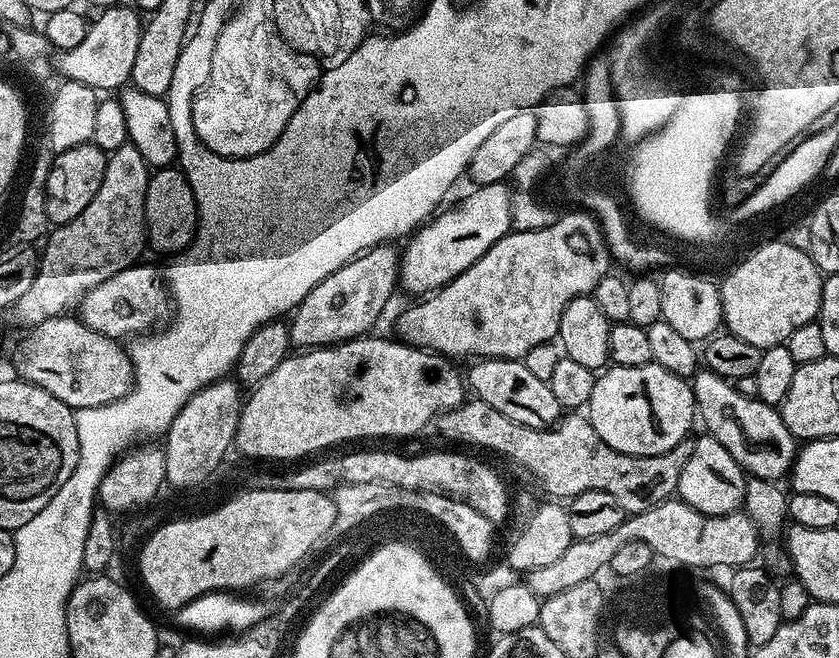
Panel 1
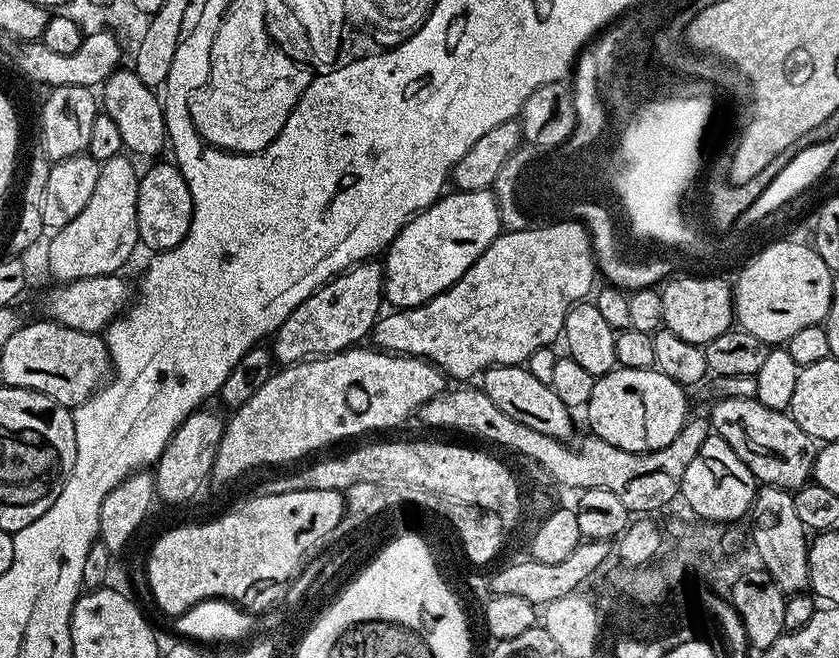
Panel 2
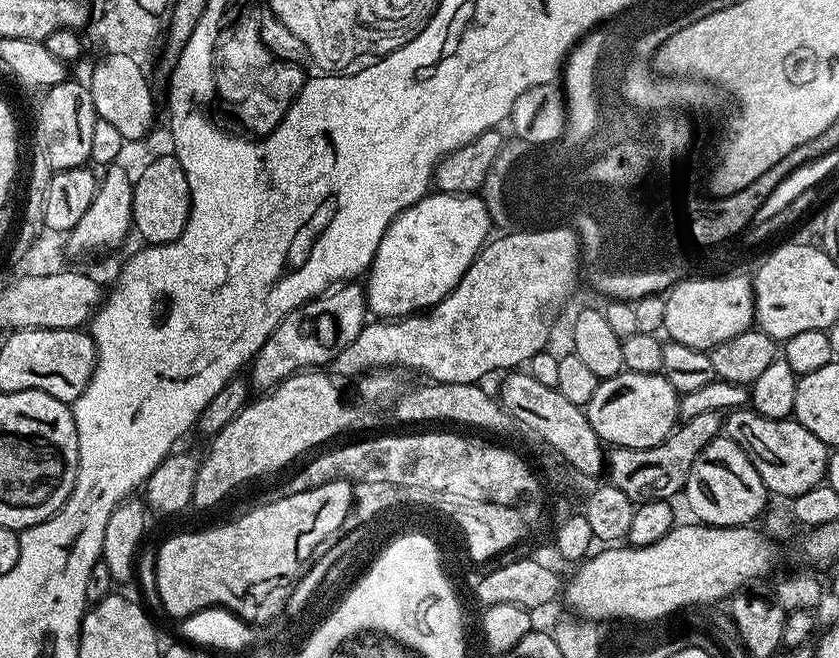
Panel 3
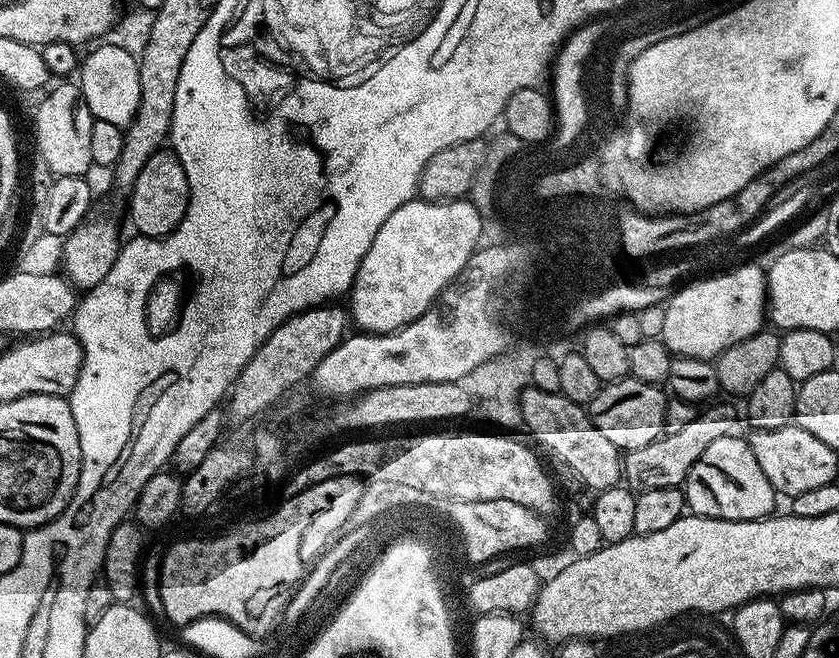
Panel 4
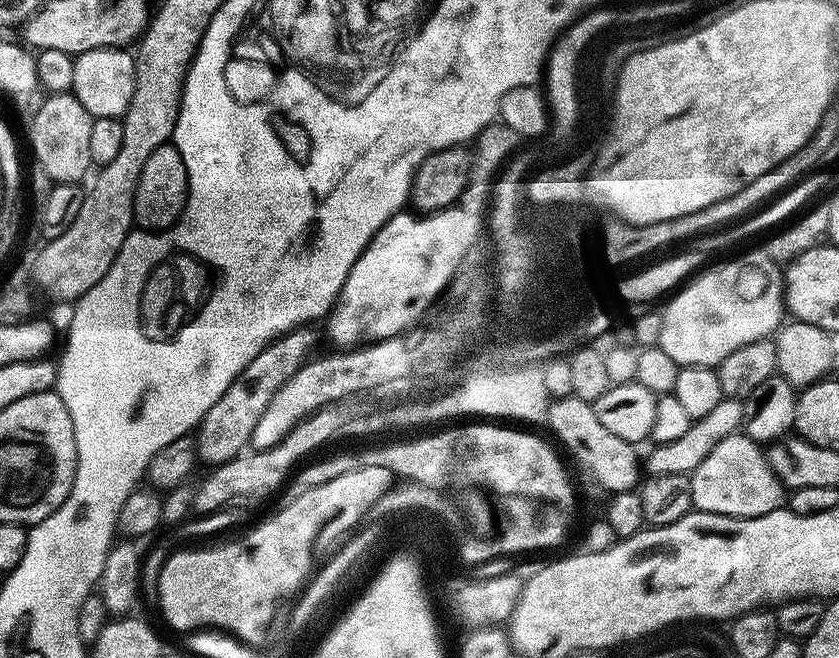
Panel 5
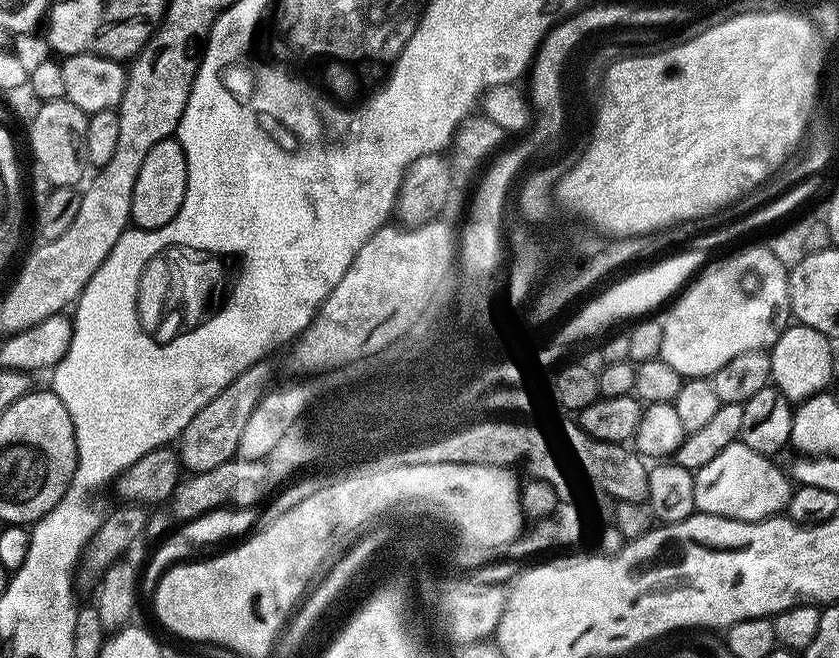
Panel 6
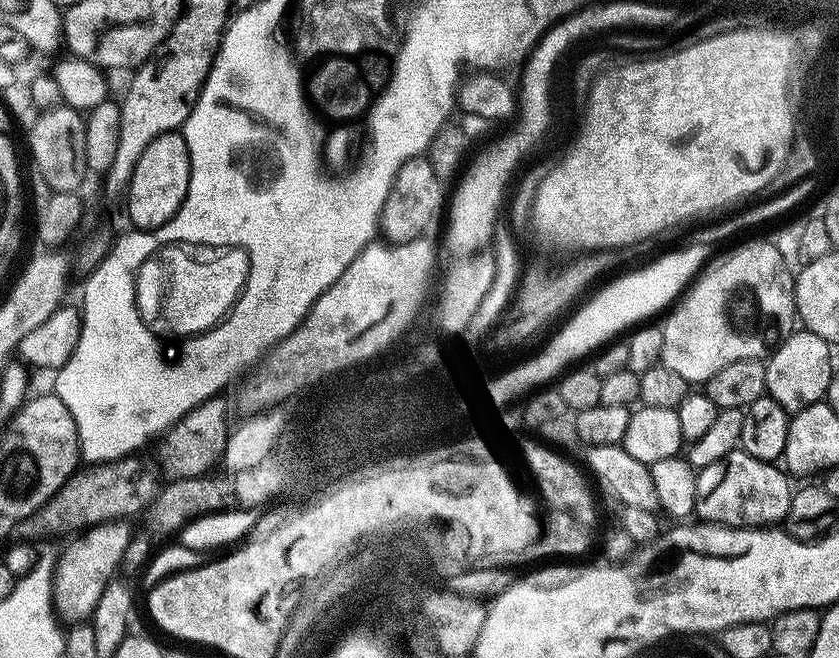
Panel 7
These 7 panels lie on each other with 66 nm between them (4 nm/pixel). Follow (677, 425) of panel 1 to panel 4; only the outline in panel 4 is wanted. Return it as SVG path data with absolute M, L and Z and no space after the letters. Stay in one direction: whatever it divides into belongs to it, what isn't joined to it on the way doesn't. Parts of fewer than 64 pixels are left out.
M635 378L613 380L605 383L590 405L592 424L614 442L616 448L631 450L641 448L660 439L665 431L666 399L661 389Z

